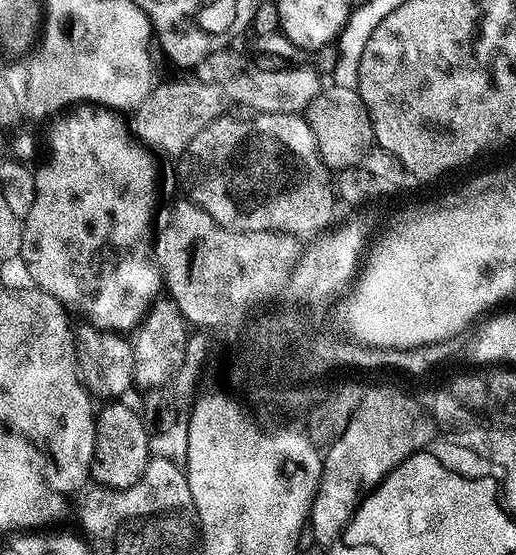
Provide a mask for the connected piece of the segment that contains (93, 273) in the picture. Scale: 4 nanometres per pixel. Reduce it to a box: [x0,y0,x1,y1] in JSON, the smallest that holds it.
[20,102,164,334]

